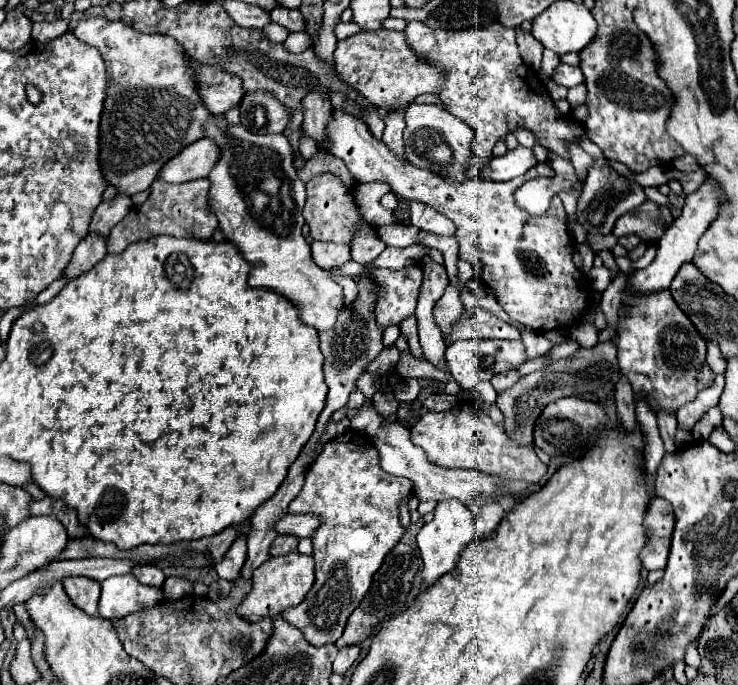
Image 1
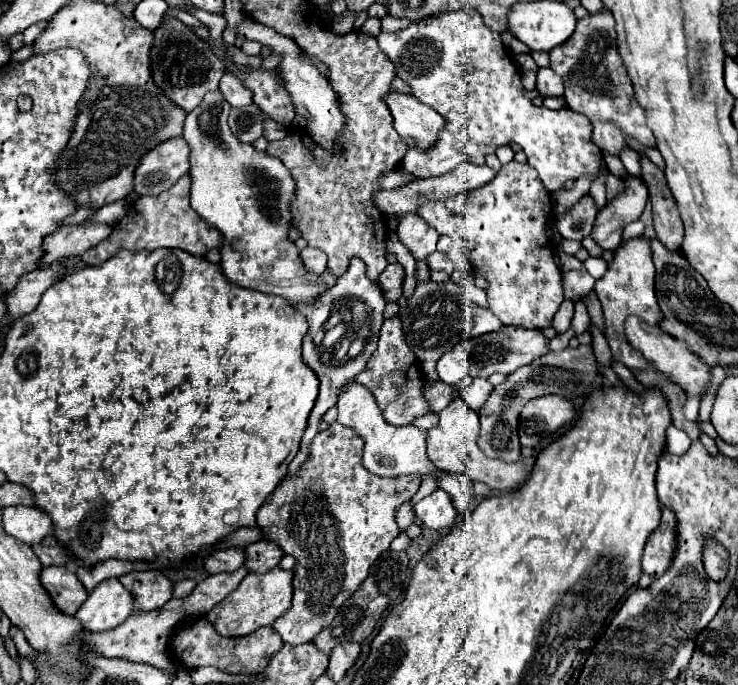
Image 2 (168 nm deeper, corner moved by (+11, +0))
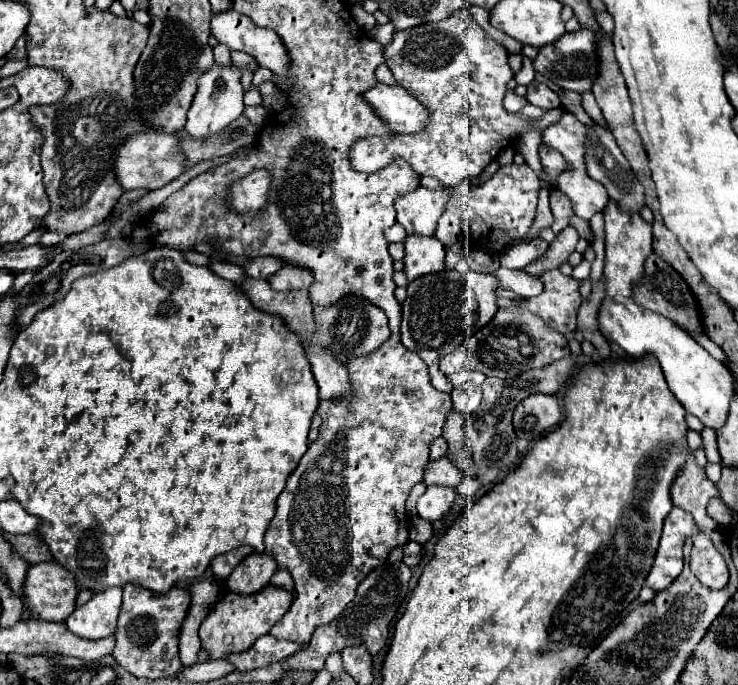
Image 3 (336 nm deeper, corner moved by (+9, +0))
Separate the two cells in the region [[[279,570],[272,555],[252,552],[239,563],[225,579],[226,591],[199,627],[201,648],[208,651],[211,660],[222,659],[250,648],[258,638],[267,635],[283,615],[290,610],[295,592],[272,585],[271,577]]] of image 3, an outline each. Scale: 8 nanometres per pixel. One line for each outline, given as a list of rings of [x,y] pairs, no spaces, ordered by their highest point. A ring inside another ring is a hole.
[[[252,552],[239,563],[225,579],[226,589],[239,594],[253,594],[271,583],[271,577],[279,570],[272,555]]]
[[[272,583],[261,591],[248,595],[226,589],[199,627],[201,648],[208,651],[211,660],[246,651],[258,638],[267,635],[283,615],[286,615],[294,599],[295,592],[276,587]]]

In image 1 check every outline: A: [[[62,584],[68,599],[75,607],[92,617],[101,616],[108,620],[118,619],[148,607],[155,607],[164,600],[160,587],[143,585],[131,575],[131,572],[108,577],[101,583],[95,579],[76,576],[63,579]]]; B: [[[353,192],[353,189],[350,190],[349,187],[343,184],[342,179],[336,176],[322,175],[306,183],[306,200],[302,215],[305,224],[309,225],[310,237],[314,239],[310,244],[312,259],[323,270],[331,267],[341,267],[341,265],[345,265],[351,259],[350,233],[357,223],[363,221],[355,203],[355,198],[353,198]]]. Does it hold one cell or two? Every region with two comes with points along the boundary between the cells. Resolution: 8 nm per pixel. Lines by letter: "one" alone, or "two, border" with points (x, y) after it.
A: two, border (100, 583), (97, 603), (98, 615)
B: two, border (314, 240), (332, 241), (349, 244)

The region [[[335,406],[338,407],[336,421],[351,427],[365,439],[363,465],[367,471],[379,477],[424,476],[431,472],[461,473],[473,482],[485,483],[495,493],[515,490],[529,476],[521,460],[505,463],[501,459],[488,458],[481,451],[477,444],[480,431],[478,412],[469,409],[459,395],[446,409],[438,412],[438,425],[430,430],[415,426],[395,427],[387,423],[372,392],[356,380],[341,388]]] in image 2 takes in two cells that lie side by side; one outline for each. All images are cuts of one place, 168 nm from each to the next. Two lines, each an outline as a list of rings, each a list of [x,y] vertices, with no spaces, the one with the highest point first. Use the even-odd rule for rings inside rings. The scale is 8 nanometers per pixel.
[[[356,380],[345,384],[337,394],[335,405],[338,411],[337,422],[351,427],[365,439],[363,465],[367,471],[379,477],[401,475],[427,475],[437,473],[436,466],[427,454],[427,430],[415,426],[395,427],[385,421],[372,392]]]
[[[456,395],[450,405],[438,412],[437,427],[427,430],[427,454],[436,466],[437,473],[461,473],[473,482],[485,483],[495,492],[509,492],[523,485],[529,472],[521,460],[505,463],[501,459],[488,458],[477,440],[480,431],[478,412],[466,406],[461,396]]]

